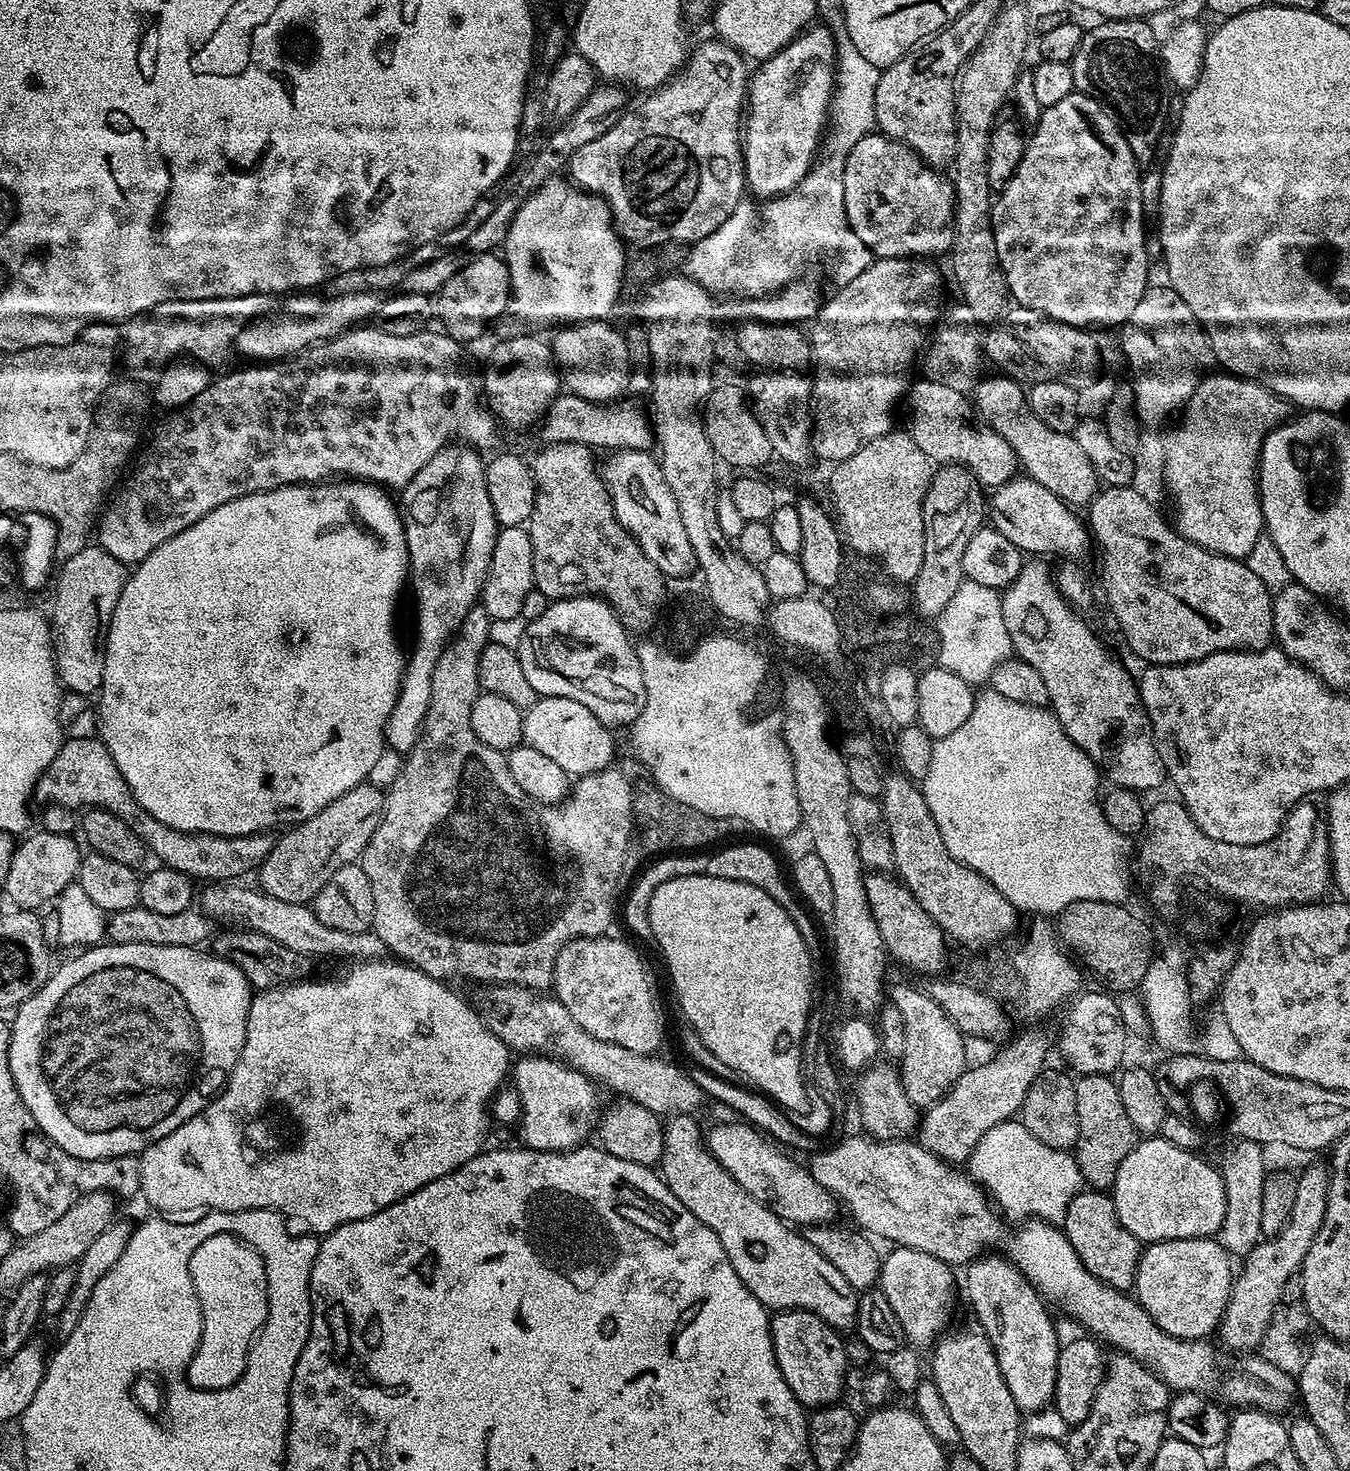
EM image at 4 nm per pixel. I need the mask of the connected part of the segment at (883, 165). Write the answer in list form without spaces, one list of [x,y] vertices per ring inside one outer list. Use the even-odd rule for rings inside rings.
[[[883,134],[862,137],[848,152],[844,167],[844,201],[848,224],[873,257],[937,258],[952,246],[952,218],[956,214],[956,194],[952,181],[943,171],[929,166],[906,145]]]

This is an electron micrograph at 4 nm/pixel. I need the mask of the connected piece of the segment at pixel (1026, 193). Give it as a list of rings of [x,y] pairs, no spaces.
[[[1075,91],[1066,94],[1062,102],[1054,102],[1054,106],[1041,111],[1039,120],[1027,137],[1022,162],[1018,162],[1018,170],[1014,170],[1010,182],[1006,182],[1003,188],[999,189],[992,205],[992,229],[994,246],[998,246],[998,262],[1006,278],[1008,295],[1019,307],[1040,312],[1043,316],[1075,328],[1089,330],[1108,328],[1111,324],[1123,326],[1128,321],[1130,314],[1134,314],[1134,306],[1142,302],[1142,294],[1150,286],[1148,244],[1144,241],[1144,188],[1140,185],[1140,172],[1142,172],[1141,165],[1136,163],[1134,154],[1130,150],[1130,142],[1126,142],[1119,120],[1097,97]]]

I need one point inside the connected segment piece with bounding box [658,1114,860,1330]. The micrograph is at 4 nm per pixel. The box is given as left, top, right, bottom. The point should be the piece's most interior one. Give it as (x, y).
(774, 1260)

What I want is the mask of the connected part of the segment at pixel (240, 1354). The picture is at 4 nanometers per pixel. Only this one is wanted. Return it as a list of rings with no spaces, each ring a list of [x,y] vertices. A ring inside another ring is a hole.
[[[232,1235],[206,1238],[190,1258],[190,1278],[200,1308],[199,1346],[184,1371],[191,1388],[213,1392],[240,1380],[248,1364],[248,1351],[268,1313],[265,1264],[251,1247]]]

